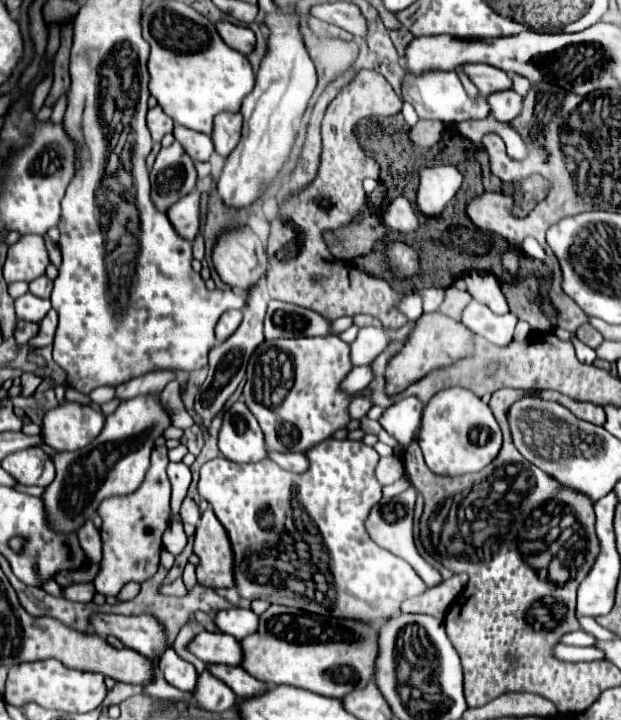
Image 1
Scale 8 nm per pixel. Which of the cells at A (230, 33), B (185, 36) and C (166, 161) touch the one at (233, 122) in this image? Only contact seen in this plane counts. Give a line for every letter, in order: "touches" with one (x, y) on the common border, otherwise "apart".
A: apart
B: touches (222, 113)
C: apart

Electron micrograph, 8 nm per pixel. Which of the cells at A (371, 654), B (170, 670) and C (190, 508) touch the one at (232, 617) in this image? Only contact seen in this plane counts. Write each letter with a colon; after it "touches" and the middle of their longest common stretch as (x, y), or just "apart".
A: touches (255, 631)
B: apart
C: apart

